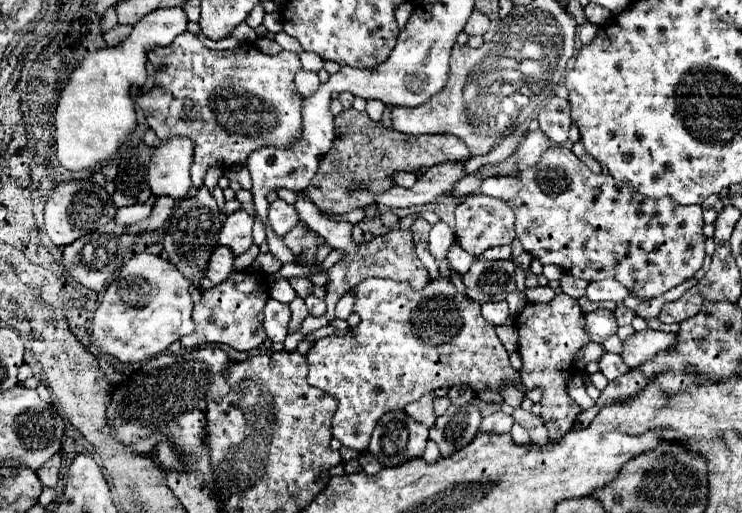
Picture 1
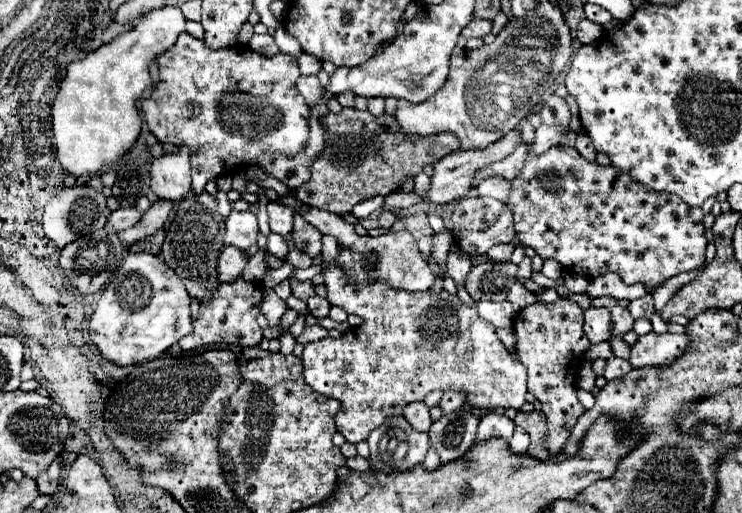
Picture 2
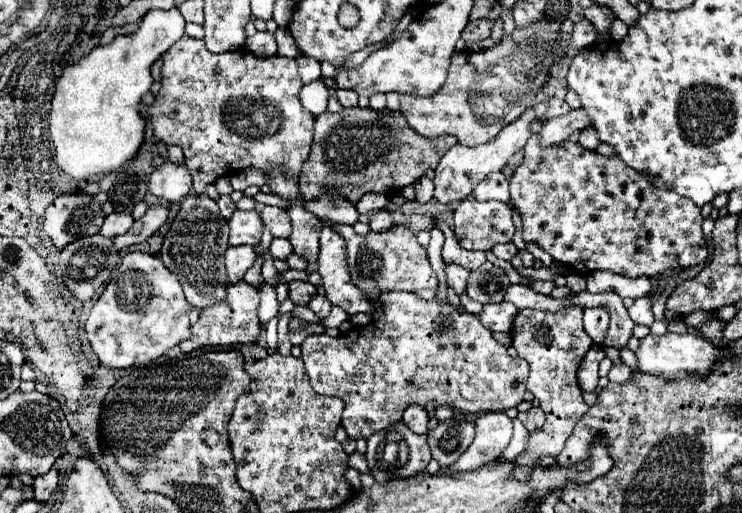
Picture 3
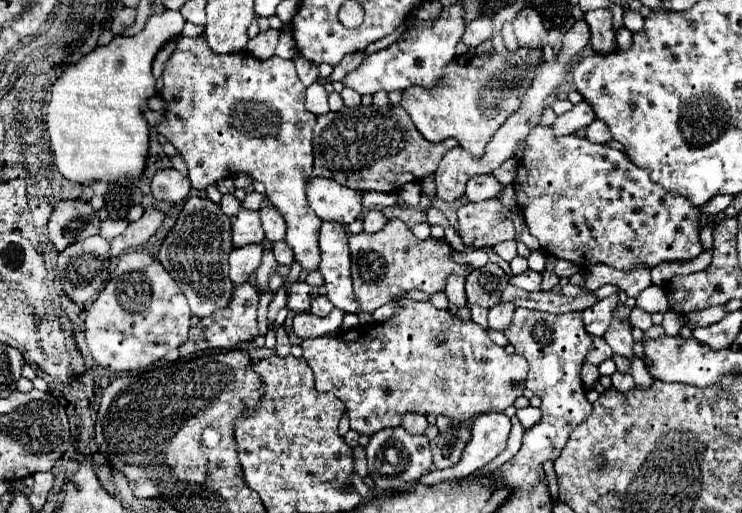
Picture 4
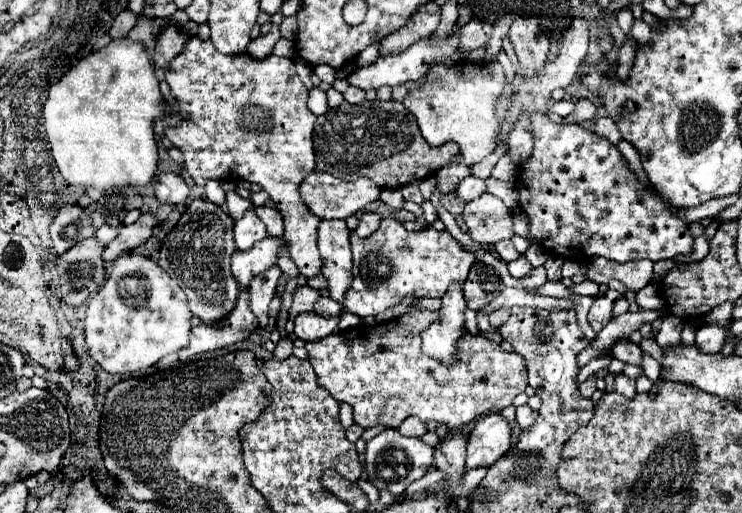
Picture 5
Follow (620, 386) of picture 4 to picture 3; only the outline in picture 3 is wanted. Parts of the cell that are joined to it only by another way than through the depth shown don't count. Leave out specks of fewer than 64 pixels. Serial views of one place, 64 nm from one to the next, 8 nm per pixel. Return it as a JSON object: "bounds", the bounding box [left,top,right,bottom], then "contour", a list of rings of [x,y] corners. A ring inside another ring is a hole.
{"bounds":[608,362,632,382],"contour":[[[614,362],[608,372],[608,380],[610,382],[626,382],[630,378],[630,374],[632,374],[630,366],[626,366],[624,362]]]}

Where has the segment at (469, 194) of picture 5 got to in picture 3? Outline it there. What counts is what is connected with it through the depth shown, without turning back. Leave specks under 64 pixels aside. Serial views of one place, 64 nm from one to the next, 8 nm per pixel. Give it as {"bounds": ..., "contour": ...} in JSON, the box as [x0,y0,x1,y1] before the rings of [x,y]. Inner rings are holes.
{"bounds":[474,172,510,202],"contour":[[[494,172],[490,176],[486,176],[482,182],[478,182],[478,186],[474,188],[474,198],[480,200],[500,200],[500,202],[508,202],[510,194],[508,194],[508,180],[502,172]]]}

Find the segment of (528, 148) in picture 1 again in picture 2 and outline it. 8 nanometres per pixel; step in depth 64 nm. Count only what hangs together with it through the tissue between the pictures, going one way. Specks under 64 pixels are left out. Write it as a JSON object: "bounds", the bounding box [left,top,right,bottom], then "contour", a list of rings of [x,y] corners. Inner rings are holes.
{"bounds":[532,126,566,156],"contour":[[[540,126],[534,134],[534,140],[532,140],[532,152],[538,156],[538,154],[544,154],[548,148],[552,146],[558,146],[560,140],[566,136],[566,132],[560,132],[558,128],[554,126]]]}

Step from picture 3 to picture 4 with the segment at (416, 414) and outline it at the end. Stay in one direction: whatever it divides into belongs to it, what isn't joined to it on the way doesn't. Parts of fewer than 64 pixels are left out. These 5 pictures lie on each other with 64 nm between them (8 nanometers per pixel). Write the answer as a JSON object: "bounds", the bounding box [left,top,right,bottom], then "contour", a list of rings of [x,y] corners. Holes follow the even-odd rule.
{"bounds":[402,412,428,434],"contour":[[[406,412],[404,420],[402,420],[404,430],[408,430],[410,434],[424,434],[424,430],[428,428],[428,420],[424,414],[418,412]]]}

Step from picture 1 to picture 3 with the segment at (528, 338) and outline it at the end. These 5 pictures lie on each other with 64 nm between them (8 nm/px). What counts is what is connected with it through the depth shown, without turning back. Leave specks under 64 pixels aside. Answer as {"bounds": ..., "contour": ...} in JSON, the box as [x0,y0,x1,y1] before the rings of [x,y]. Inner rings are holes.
{"bounds":[510,306,592,480],"contour":[[[568,306],[556,312],[544,312],[532,308],[520,310],[510,334],[518,356],[524,358],[530,366],[528,390],[534,394],[534,398],[540,400],[540,408],[546,414],[544,428],[530,432],[526,454],[514,460],[516,462],[514,478],[526,480],[530,478],[530,470],[534,468],[540,456],[558,456],[562,452],[576,422],[588,410],[588,404],[582,400],[582,390],[578,386],[576,372],[580,368],[584,354],[592,348],[592,340],[582,328],[580,306]]]}

